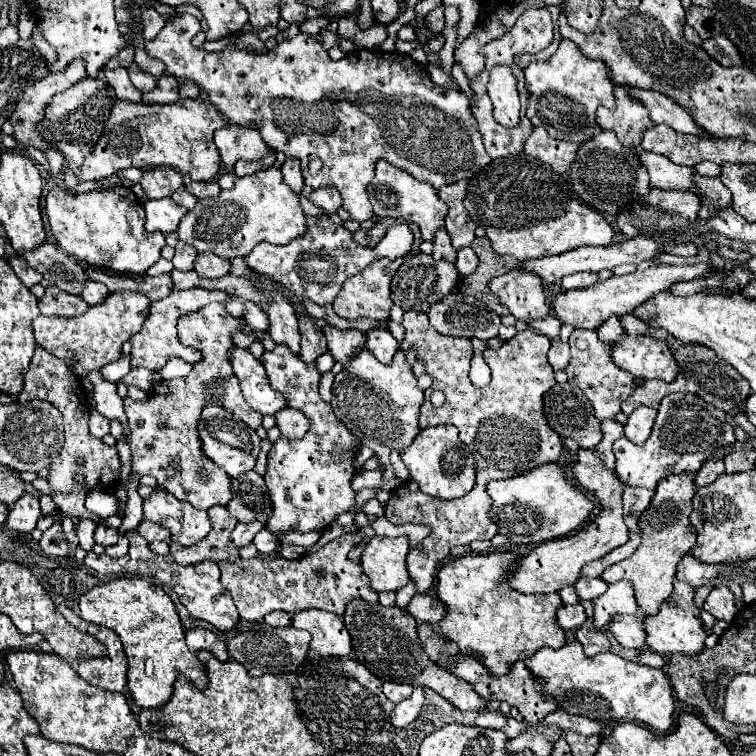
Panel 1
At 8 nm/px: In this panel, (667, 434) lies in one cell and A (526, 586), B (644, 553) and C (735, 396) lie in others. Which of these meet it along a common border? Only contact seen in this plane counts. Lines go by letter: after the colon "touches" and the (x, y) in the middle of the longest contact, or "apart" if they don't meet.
A: touches (618, 477)
B: touches (671, 473)
C: touches (699, 397)

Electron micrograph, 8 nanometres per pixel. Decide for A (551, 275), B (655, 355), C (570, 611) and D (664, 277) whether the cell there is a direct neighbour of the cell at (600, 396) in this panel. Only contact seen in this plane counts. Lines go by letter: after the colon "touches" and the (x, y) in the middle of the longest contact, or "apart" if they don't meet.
A: apart
B: touches (612, 357)
C: apart
D: touches (585, 329)

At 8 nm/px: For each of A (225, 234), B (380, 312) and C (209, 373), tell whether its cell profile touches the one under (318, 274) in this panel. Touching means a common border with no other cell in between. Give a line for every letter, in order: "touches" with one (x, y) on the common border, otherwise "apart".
A: touches (279, 244)
B: touches (350, 277)
C: apart

